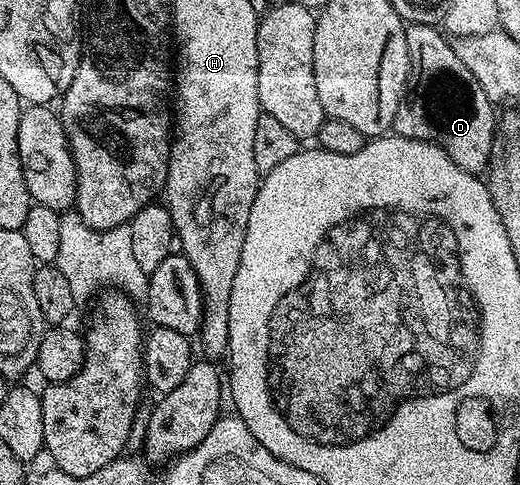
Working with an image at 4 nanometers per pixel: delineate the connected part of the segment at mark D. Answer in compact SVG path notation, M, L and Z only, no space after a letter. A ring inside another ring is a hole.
M408 24L407 42L411 52L411 75L407 79L403 101L397 107L394 136L427 141L441 147L441 151L445 151L445 155L449 155L449 159L461 167L461 171L482 174L491 160L491 149L497 136L496 106L487 98L485 91L481 91L481 83L473 79L473 71L469 71L469 67L457 59L457 51L453 51L451 41L436 26Z

